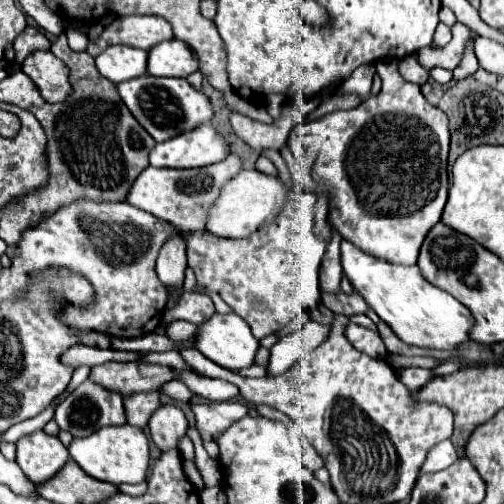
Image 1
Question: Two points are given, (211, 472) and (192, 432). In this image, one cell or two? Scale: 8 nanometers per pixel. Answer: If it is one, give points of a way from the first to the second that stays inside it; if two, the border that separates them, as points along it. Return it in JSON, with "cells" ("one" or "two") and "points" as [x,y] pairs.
{"cells":"one","points":[[208,469],[201,456]]}

